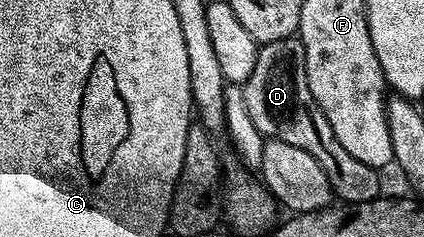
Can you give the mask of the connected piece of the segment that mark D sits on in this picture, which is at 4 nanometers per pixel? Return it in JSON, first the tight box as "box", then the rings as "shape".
{"box":[242,36,380,204],"shape":[[[298,36],[273,40],[262,43],[258,52],[252,75],[242,87],[245,108],[249,108],[249,120],[257,124],[264,139],[280,138],[285,140],[285,144],[293,144],[293,148],[305,148],[305,152],[309,152],[309,156],[325,168],[325,176],[329,178],[336,199],[354,204],[380,197],[376,167],[353,160],[353,156],[341,148],[337,136],[333,136],[333,128],[329,128],[329,120],[325,120],[325,112],[317,108],[313,92],[309,92],[303,41]]]}

